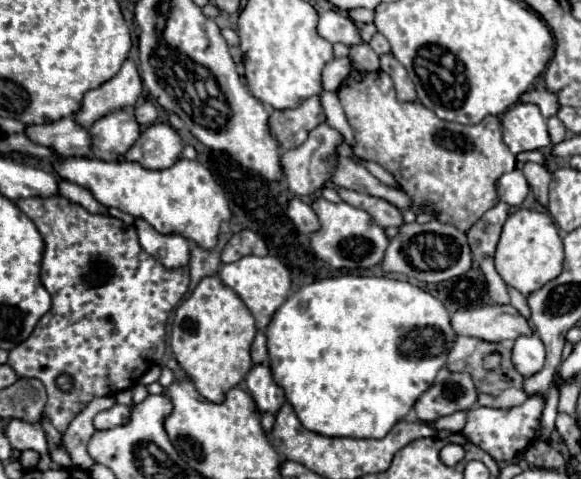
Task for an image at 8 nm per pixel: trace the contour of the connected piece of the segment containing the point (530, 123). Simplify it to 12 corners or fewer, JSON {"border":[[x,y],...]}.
{"border":[[535,104],[503,114],[503,142],[513,154],[551,144]]}

